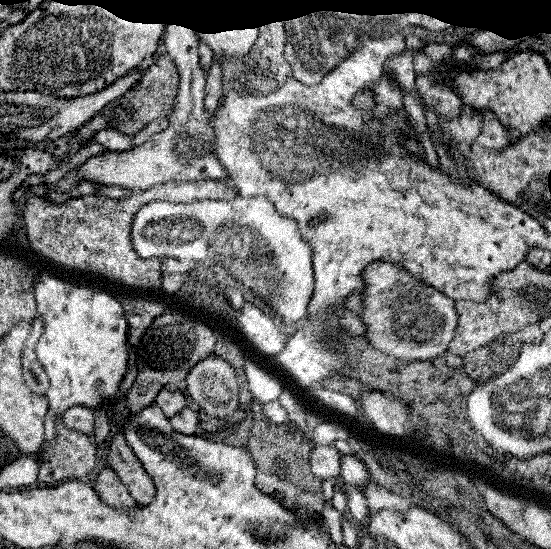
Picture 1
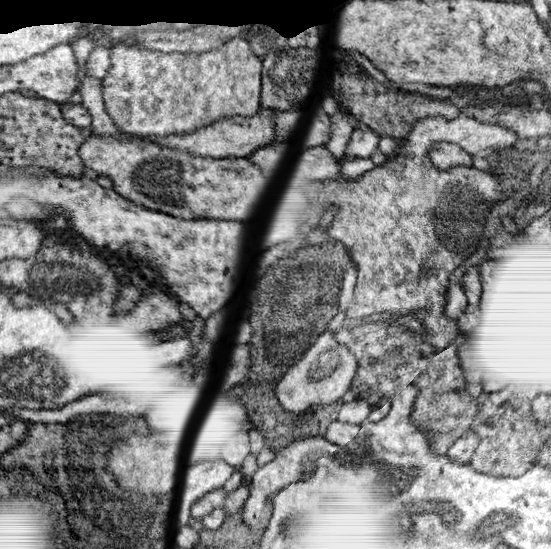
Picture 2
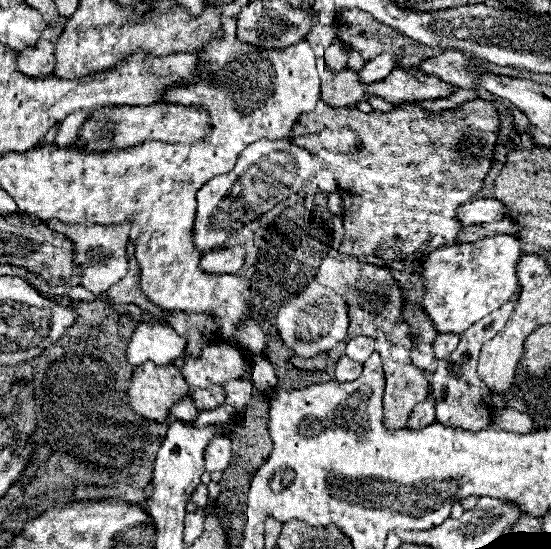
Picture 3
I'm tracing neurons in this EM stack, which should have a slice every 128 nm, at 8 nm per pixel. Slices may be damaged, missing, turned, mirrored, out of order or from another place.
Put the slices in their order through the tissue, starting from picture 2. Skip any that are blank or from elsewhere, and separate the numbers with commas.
2, 3, 1

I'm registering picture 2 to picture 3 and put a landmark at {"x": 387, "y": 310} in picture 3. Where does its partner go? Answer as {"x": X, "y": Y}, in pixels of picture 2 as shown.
{"x": 391, "y": 375}

